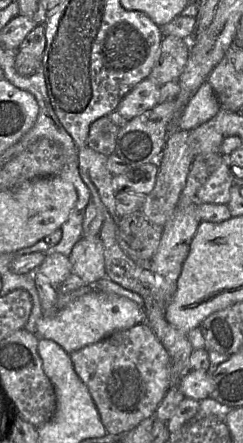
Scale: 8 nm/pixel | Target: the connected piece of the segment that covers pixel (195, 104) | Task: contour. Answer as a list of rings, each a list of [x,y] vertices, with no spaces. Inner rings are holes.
[[[205,82],[175,116],[170,124],[170,130],[175,127],[186,131],[192,130],[213,118],[220,108],[212,87]]]

